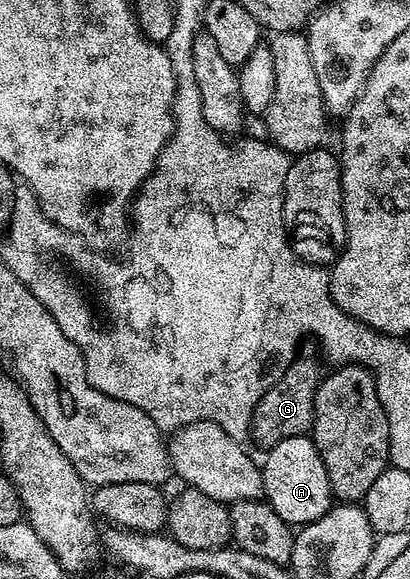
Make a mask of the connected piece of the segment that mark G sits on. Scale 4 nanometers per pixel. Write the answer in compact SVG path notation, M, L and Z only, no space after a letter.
M300 357L288 366L283 377L258 401L252 414L250 435L253 440L256 438L256 443L261 449L278 445L278 441L286 441L286 437L298 437L311 432L314 397L321 382L322 371L316 368L312 359Z

